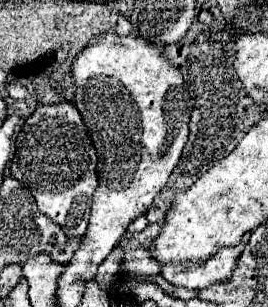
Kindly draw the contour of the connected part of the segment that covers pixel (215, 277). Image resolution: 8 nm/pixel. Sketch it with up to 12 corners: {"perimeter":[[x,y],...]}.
{"perimeter":[[251,233],[208,263],[162,265],[170,285],[202,289],[232,277]]}

